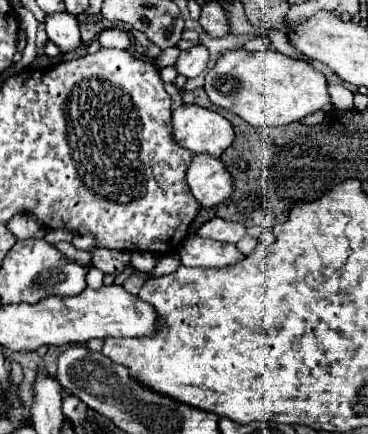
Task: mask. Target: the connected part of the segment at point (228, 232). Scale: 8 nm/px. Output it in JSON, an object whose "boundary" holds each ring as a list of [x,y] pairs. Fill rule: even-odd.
{"boundary":[[[213,218],[199,228],[199,236],[225,240],[225,242],[239,242],[245,236],[245,228],[241,224],[227,222],[223,218]]]}

